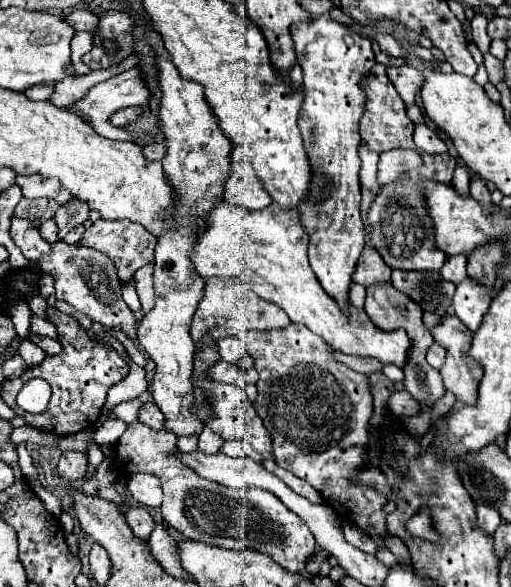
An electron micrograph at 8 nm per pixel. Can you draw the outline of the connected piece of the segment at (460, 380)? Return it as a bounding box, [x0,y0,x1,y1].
[432,314,482,404]

